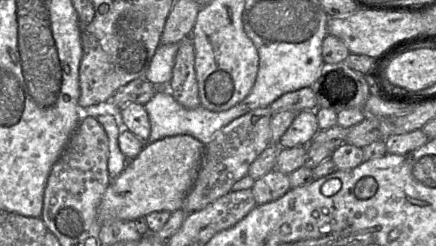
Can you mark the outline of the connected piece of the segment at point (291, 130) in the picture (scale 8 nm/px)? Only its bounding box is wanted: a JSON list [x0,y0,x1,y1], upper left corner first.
[278,110,319,148]

